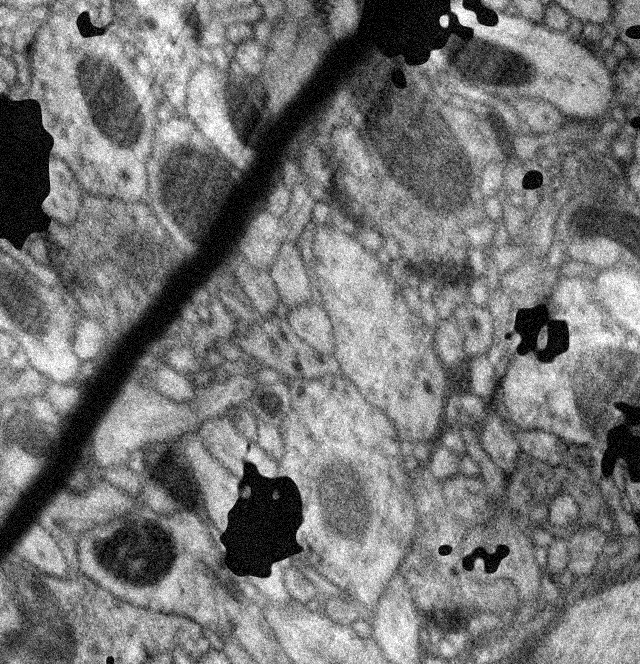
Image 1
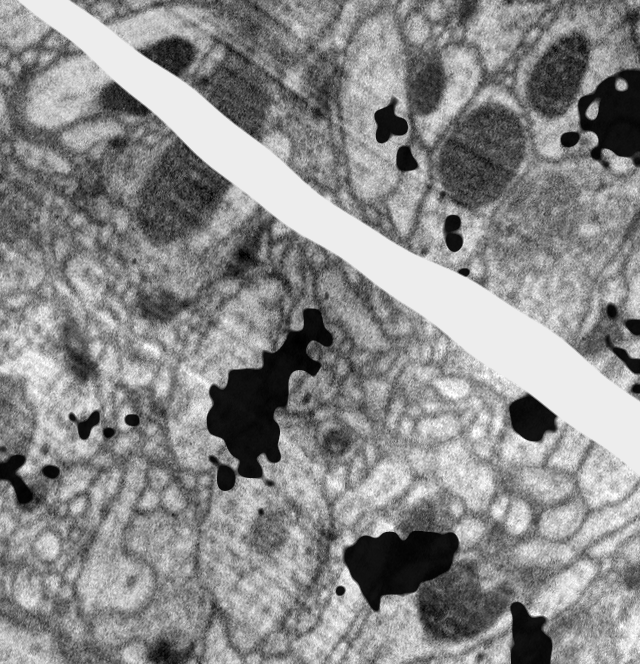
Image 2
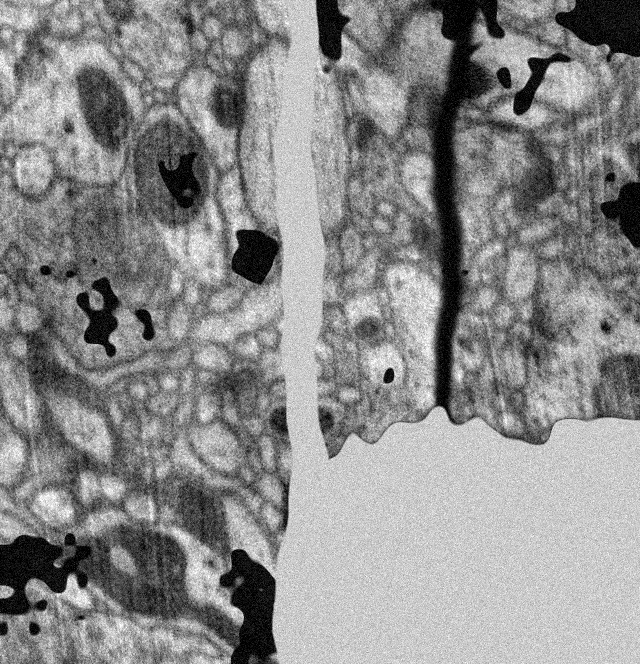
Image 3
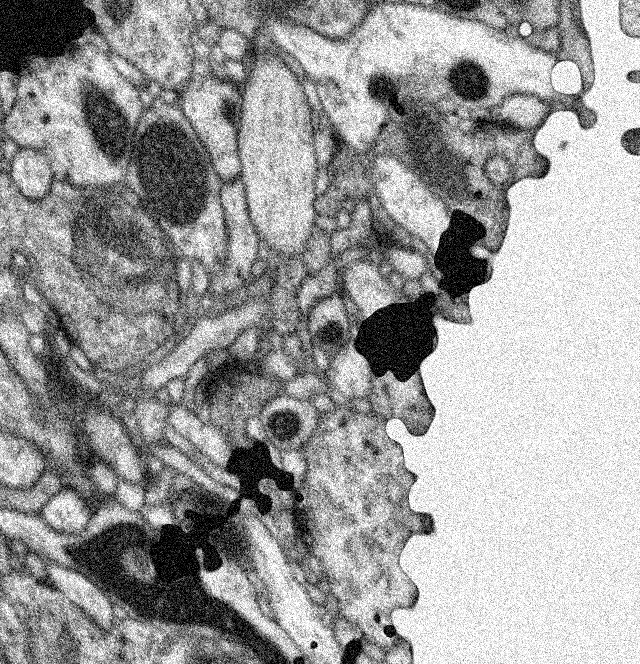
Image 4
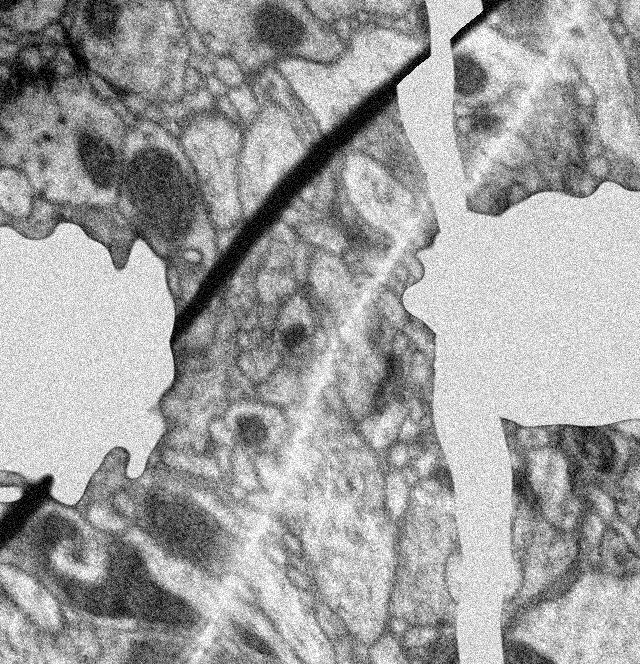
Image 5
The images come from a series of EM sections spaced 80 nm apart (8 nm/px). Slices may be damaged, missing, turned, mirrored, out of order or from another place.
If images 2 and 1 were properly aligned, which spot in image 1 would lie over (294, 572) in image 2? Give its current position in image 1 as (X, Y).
(316, 539)

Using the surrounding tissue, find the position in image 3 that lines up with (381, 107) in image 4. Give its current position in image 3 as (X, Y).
(413, 108)

